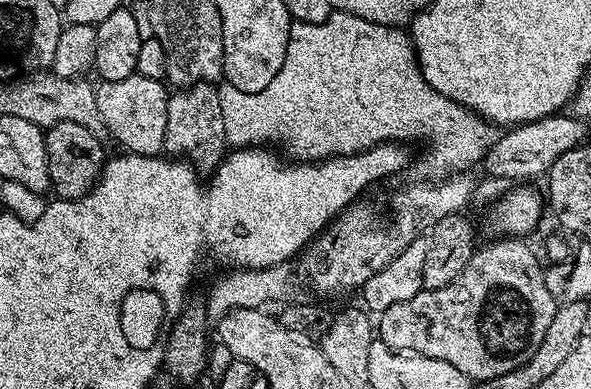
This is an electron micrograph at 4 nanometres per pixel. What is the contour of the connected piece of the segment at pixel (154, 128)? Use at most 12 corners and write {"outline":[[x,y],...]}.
{"outline":[[137,73],[96,86],[127,153],[164,148],[170,90]]}

